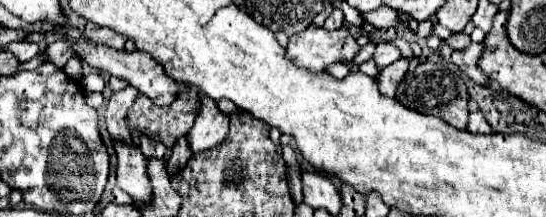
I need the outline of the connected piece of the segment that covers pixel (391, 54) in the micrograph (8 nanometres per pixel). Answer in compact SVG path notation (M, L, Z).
M378 43L376 47L376 53L374 53L374 61L376 61L376 67L382 69L394 61L400 59L400 49L392 43Z

